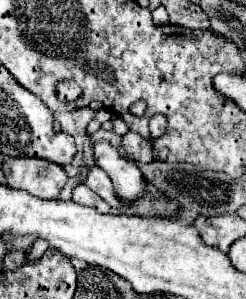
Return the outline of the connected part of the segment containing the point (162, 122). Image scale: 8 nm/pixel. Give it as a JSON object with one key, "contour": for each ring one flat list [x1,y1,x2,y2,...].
{"contour":[[156,114,152,117,151,139,156,139,166,132,166,121,166,117,161,114]]}

